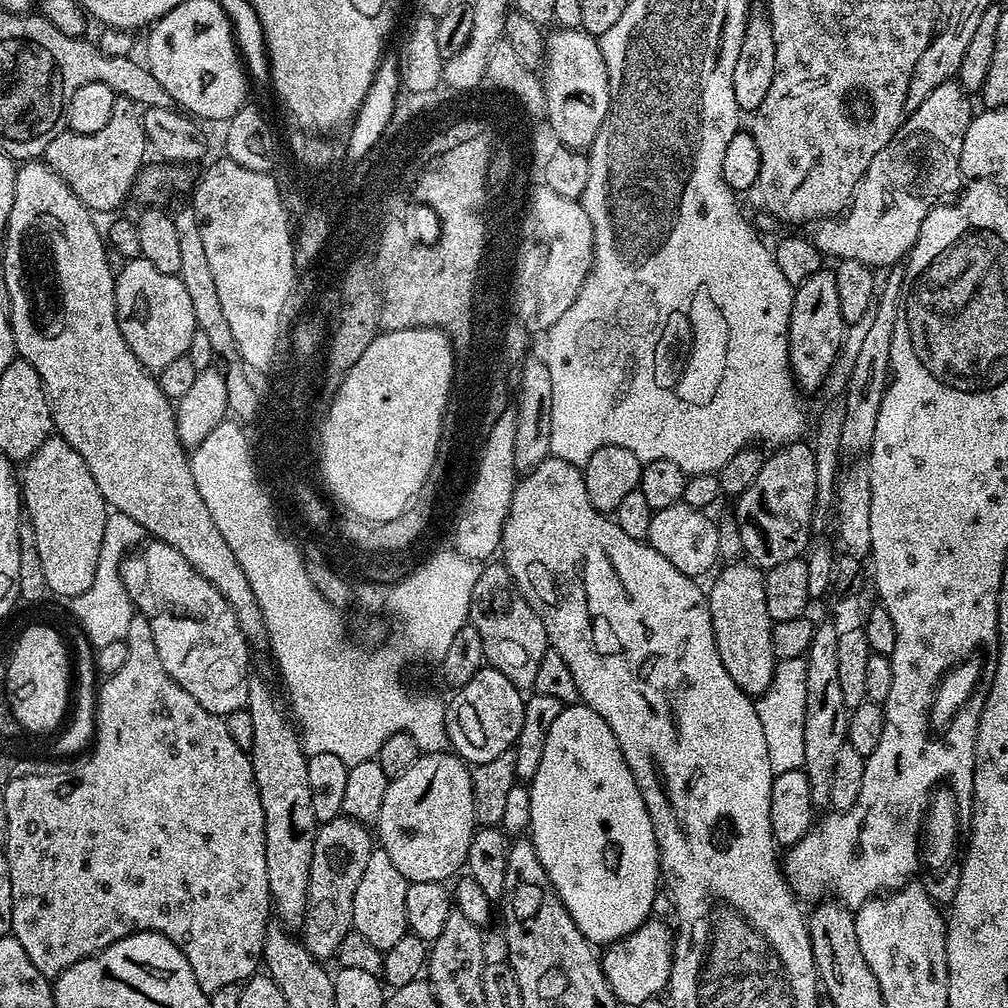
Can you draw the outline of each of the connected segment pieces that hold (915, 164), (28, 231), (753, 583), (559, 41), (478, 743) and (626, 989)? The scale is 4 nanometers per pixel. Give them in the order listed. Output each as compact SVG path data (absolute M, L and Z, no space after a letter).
M949 82L938 86L938 90L926 97L926 102L918 106L918 110L907 113L900 129L894 137L896 148L896 173L892 176L891 147L878 150L856 188L856 195L852 197L846 214L839 218L829 218L819 221L815 225L816 248L825 257L837 256L837 261L857 260L873 270L887 269L896 266L907 257L916 244L920 233L920 223L930 214L932 208L939 208L941 204L951 201L961 191L962 177L960 175L960 159L962 158L962 142L966 138L966 130L970 126L974 115L974 108L968 105L969 97L956 82Z
M24 162L17 167L14 182L14 206L10 210L8 228L2 233L2 240L4 240L2 286L8 295L8 320L12 324L16 355L19 359L30 362L30 366L34 366L34 370L38 370L44 383L44 393L48 399L48 405L52 411L53 429L70 446L74 446L74 450L78 450L78 454L82 454L82 462L86 462L90 474L94 474L94 482L98 482L98 490L109 509L122 514L130 514L130 518L134 518L134 522L141 524L149 537L178 550L178 554L182 554L182 558L186 558L186 562L190 562L190 566L194 566L194 570L198 570L198 574L202 574L202 578L206 578L206 582L214 585L218 594L222 594L222 598L226 598L226 602L230 602L245 640L255 642L255 640L261 639L263 641L266 636L264 614L258 604L258 598L254 596L254 590L250 586L250 578L246 578L242 566L238 566L238 558L234 558L234 550L230 550L230 546L226 546L226 538L222 538L218 526L214 526L214 518L210 518L210 510L206 510L206 502L202 502L202 494L198 494L198 486L194 482L189 457L176 433L173 401L168 400L166 394L162 394L159 379L149 369L144 368L142 362L138 362L134 350L130 350L130 346L126 346L126 338L118 326L116 317L116 277L114 268L108 265L110 252L106 247L106 240L101 229L100 232L96 229L96 224L92 219L94 219L93 213L74 195L70 186L66 186L66 182L62 182L62 178L58 178L58 174L49 170L47 164Z
M740 558L737 564L722 568L715 573L712 589L709 587L706 592L714 642L718 646L722 666L726 666L726 674L730 674L730 678L734 678L737 686L748 696L759 698L770 686L778 663L772 645L774 622L766 610L765 569L744 558Z
M557 27L555 31L548 32L544 42L542 79L546 94L546 124L552 127L563 147L587 150L608 113L610 90L606 62L602 58L599 39L583 28Z
M487 666L480 668L466 686L451 693L452 701L447 701L446 730L451 751L469 765L488 763L515 745L522 730L525 693L498 670Z
M649 918L629 936L603 949L604 977L621 1005L639 1006L647 1000L657 999L667 989L668 979L672 973L673 943L673 929L668 929L660 920Z

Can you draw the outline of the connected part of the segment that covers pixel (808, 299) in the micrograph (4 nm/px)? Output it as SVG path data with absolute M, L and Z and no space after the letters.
M821 266L792 293L790 326L786 330L786 355L792 368L797 389L812 392L824 384L824 379L836 364L836 355L846 344L846 325L838 307L838 282L831 267Z

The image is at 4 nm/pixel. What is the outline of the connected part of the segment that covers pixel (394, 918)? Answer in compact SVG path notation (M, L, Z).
M379 846L373 847L370 862L366 862L366 871L358 882L358 890L354 890L354 918L352 919L354 931L362 934L362 938L366 938L366 942L370 942L370 946L387 950L390 946L394 946L394 942L398 942L398 938L409 935L410 931L406 918L406 892L408 886L408 880L402 878L402 874L398 874L394 862L390 862L390 854L386 854L383 848Z

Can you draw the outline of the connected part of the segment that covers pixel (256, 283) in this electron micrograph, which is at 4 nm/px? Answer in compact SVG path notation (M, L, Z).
M221 158L216 160L204 172L204 177L199 177L194 191L190 196L190 207L196 211L196 217L202 230L202 246L206 249L206 259L210 262L210 270L214 277L214 286L218 289L218 299L222 302L222 315L226 317L226 323L230 325L230 334L234 334L236 348L240 352L241 360L248 356L252 364L268 364L268 356L272 356L272 350L276 348L279 334L276 328L280 328L282 322L282 306L284 296L288 296L288 284L292 284L292 252L288 252L288 228L284 228L284 214L287 212L285 197L280 196L280 188L276 185L275 175L256 170L246 170L246 166L238 166L238 162Z

